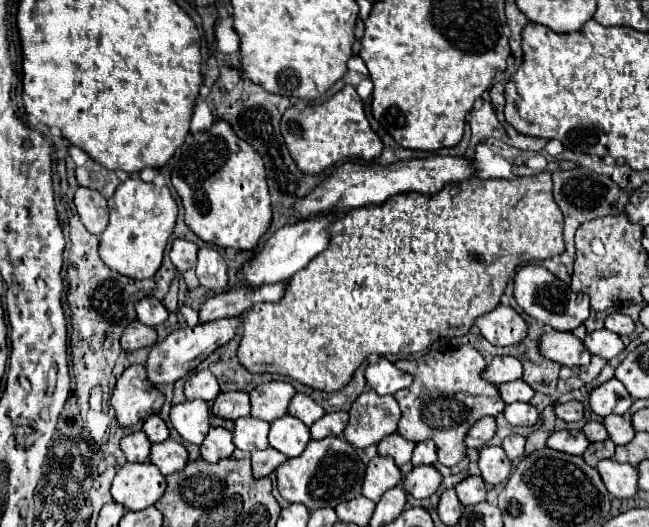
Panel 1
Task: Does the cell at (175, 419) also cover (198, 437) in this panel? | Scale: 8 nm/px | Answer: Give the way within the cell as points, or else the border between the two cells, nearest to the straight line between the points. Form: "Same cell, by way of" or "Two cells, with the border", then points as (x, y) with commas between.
Same cell, by way of (187, 428)

